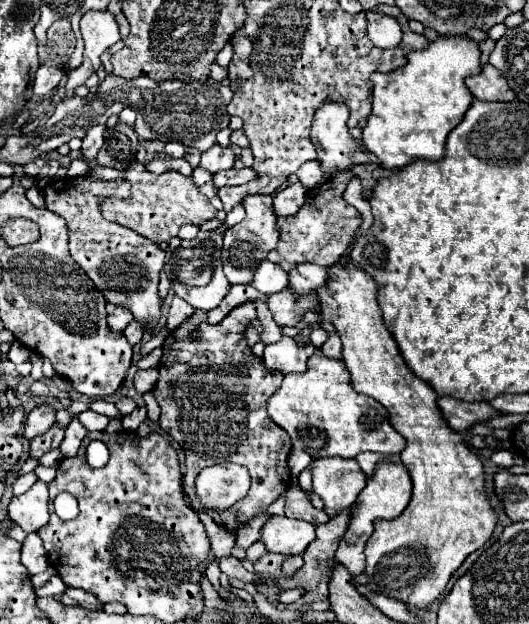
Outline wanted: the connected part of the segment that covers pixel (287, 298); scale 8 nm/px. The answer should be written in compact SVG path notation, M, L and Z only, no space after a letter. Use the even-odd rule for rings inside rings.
M289 288L273 294L267 298L267 308L275 316L275 322L279 326L297 326L301 322L303 312L311 310L315 304L319 304L317 298L299 298L289 292Z

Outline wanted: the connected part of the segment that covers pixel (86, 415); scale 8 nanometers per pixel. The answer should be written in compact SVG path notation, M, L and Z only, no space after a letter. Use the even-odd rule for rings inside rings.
M85 410L79 414L79 422L87 428L87 430L105 430L105 426L109 424L109 418L103 414L97 414L93 410Z

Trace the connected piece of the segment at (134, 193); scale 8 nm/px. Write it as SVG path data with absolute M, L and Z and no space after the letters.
M139 162L127 168L125 178L131 182L131 200L101 200L103 216L111 222L121 222L123 226L149 236L151 240L169 242L177 236L179 228L185 224L201 226L207 220L215 218L215 208L209 198L201 194L201 190L193 184L191 176L183 176L175 170L165 174L153 174L145 166L139 168Z

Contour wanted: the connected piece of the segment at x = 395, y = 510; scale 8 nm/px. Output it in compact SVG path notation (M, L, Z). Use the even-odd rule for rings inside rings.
M377 462L373 476L367 478L365 488L361 490L357 502L351 506L351 518L349 518L347 532L345 532L345 536L341 538L339 548L335 550L337 562L345 564L347 570L349 570L353 576L355 576L355 574L361 574L363 568L365 568L363 548L365 548L365 542L367 542L369 536L371 536L373 522L375 522L377 518L383 518L383 520L393 520L393 518L397 518L397 516L405 510L405 506L409 504L409 498L411 498L411 480L409 480L409 474L405 472L403 464Z

